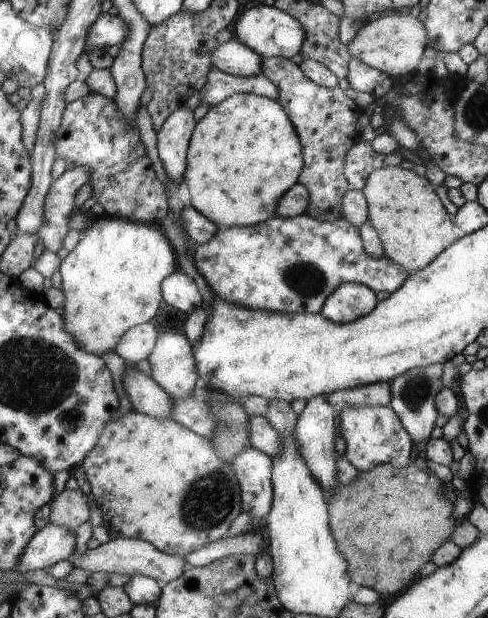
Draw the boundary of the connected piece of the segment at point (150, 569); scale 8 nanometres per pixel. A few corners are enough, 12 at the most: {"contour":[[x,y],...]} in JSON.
{"contour":[[118,537],[69,558],[95,572],[146,575],[162,584],[188,564],[142,539]]}

